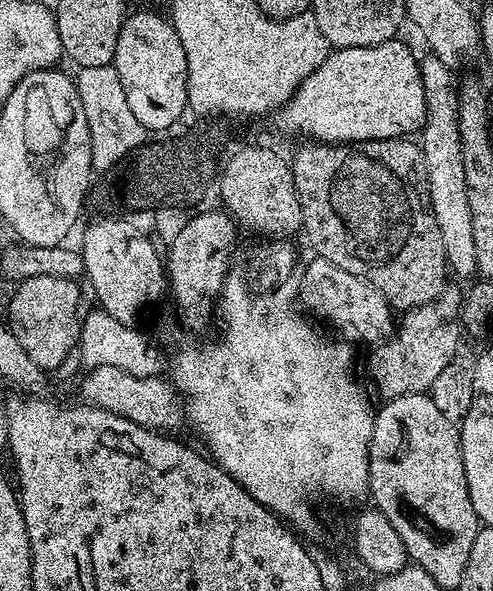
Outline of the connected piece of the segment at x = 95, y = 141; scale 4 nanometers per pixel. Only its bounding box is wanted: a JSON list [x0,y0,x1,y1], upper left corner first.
[74,64,148,174]

